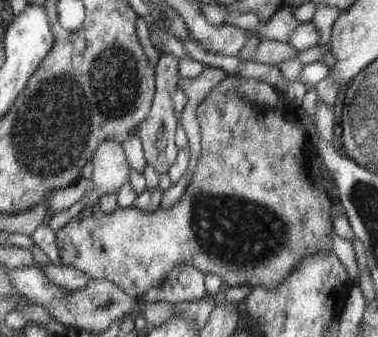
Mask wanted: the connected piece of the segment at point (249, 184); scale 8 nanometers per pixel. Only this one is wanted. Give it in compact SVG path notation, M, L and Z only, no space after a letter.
M229 73L225 75L223 81L215 86L204 101L196 108L196 116L201 132L201 156L197 160L194 173L188 187L185 189L181 200L169 210L153 210L153 212L145 212L141 208L116 207L113 212L105 214L101 210L93 212L89 218L73 217L63 228L57 231L57 243L61 250L63 263L67 266L73 266L86 274L89 274L94 280L109 280L115 282L122 290L125 290L127 296L140 299L142 294L161 287L167 280L167 276L182 265L190 265L203 273L213 273L218 275L226 286L237 287L268 287L270 290L276 290L279 285L283 285L291 276L292 272L297 269L297 266L308 255L319 255L320 253L334 252L333 239L333 217L331 214L331 197L325 190L325 184L321 182L313 182L313 178L309 176L309 150L310 139L308 131L305 130L303 124L285 118L274 116L273 111L269 108L252 108L249 104L249 98L243 98L237 87L243 81L241 74Z

